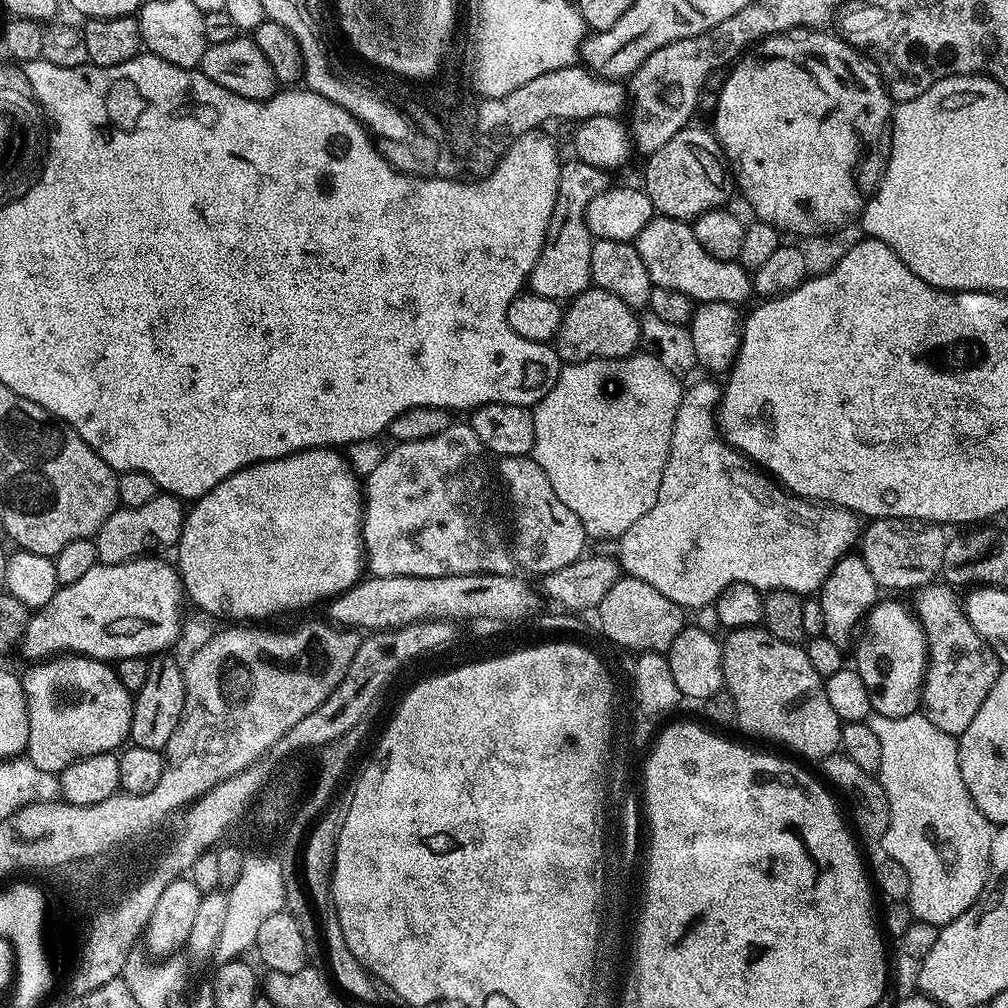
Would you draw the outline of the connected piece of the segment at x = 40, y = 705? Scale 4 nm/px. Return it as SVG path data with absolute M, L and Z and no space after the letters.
M56 654L28 667L32 668L22 672L24 706L28 709L26 759L38 770L59 774L76 760L116 752L129 739L134 696L118 682L111 663L89 656Z

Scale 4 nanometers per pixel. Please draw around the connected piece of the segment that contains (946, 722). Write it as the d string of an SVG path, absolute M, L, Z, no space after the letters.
M944 582L925 584L915 593L914 615L924 632L928 643L927 663L924 669L924 691L922 712L938 730L953 738L970 726L978 706L986 702L986 696L1000 676L1002 665L994 650L974 630L970 618L964 613L961 597L956 597L957 589Z

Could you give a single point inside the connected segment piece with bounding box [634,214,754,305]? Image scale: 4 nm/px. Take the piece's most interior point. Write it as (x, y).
(674, 259)

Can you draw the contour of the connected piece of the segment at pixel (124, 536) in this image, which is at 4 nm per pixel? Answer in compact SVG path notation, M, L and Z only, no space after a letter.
M157 494L146 506L117 507L110 518L96 531L96 558L101 564L121 564L127 560L156 554L159 548L175 549L184 529L186 508L175 496Z

